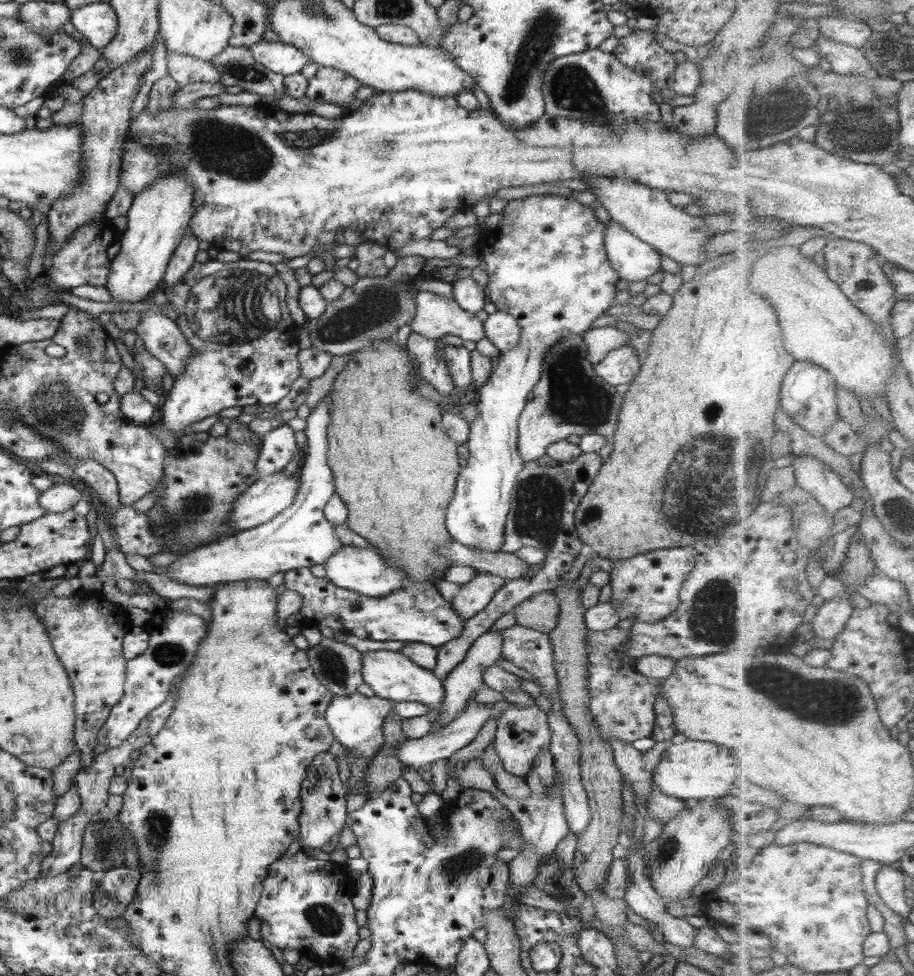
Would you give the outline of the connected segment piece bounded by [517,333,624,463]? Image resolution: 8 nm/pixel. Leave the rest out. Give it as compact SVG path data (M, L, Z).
M584 333L574 334L568 338L562 338L558 344L550 346L545 353L545 362L542 364L542 376L538 384L532 388L534 397L525 404L517 424L518 452L522 454L524 463L536 460L547 454L550 444L564 440L568 436L584 436L585 434L601 434L612 436L616 432L618 413L624 403L624 396L616 390L616 386L602 380L594 370L594 365L586 359L586 344Z

